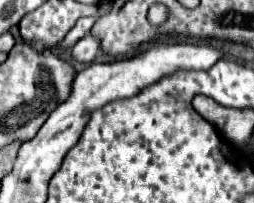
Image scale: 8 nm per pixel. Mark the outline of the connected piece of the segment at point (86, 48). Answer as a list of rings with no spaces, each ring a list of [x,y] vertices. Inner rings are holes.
[[[84,36],[82,40],[76,42],[76,46],[72,48],[72,58],[76,62],[84,62],[84,64],[90,64],[94,58],[96,58],[96,52],[100,50],[98,46],[98,40],[94,36]]]

